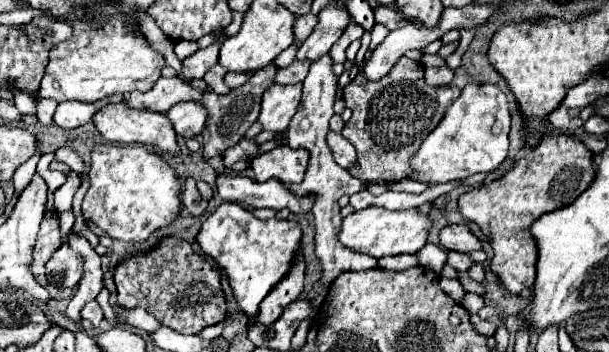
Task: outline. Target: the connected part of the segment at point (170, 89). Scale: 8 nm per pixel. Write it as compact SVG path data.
M178 77L172 79L158 79L150 91L132 91L126 97L126 105L132 109L148 109L166 113L168 107L180 101L200 101L202 93L188 87L188 83L180 81Z

